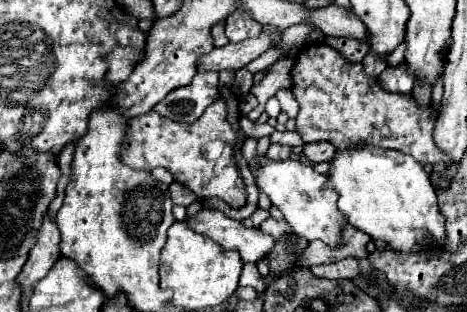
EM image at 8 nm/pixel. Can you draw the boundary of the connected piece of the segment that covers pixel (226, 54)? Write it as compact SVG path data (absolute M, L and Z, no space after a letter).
M265 28L265 32L261 32L261 36L253 40L243 40L239 44L227 44L223 48L213 48L209 54L197 60L197 70L199 72L209 72L209 70L221 72L221 70L239 70L247 66L249 62L259 58L269 48L269 44L265 44L265 36L269 36L269 32L277 32L277 30Z

